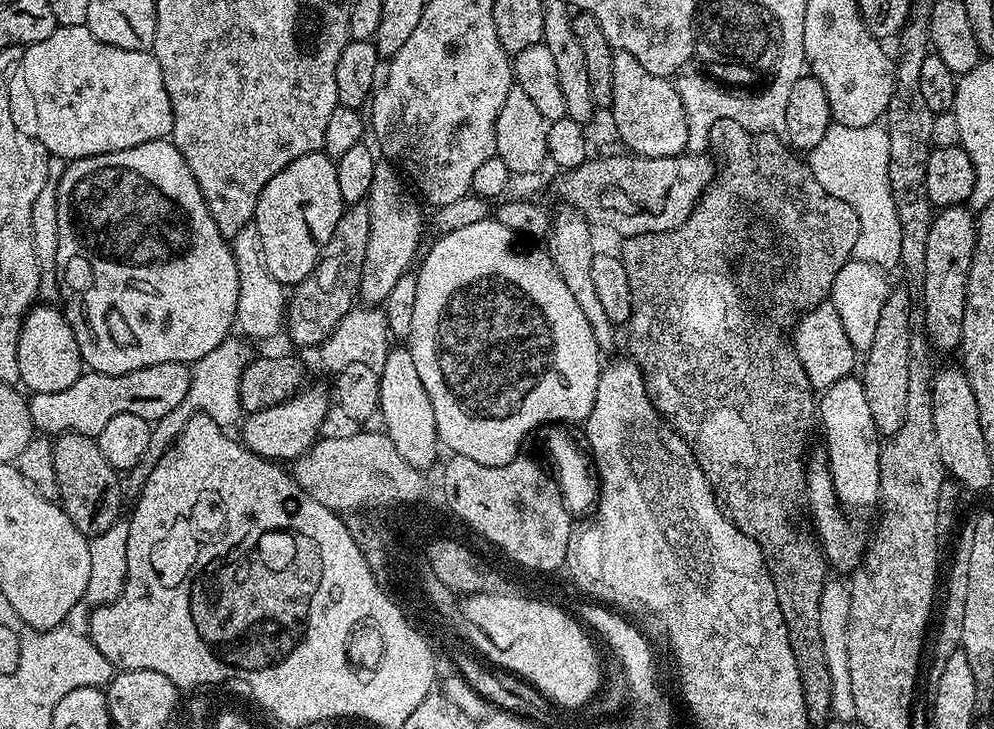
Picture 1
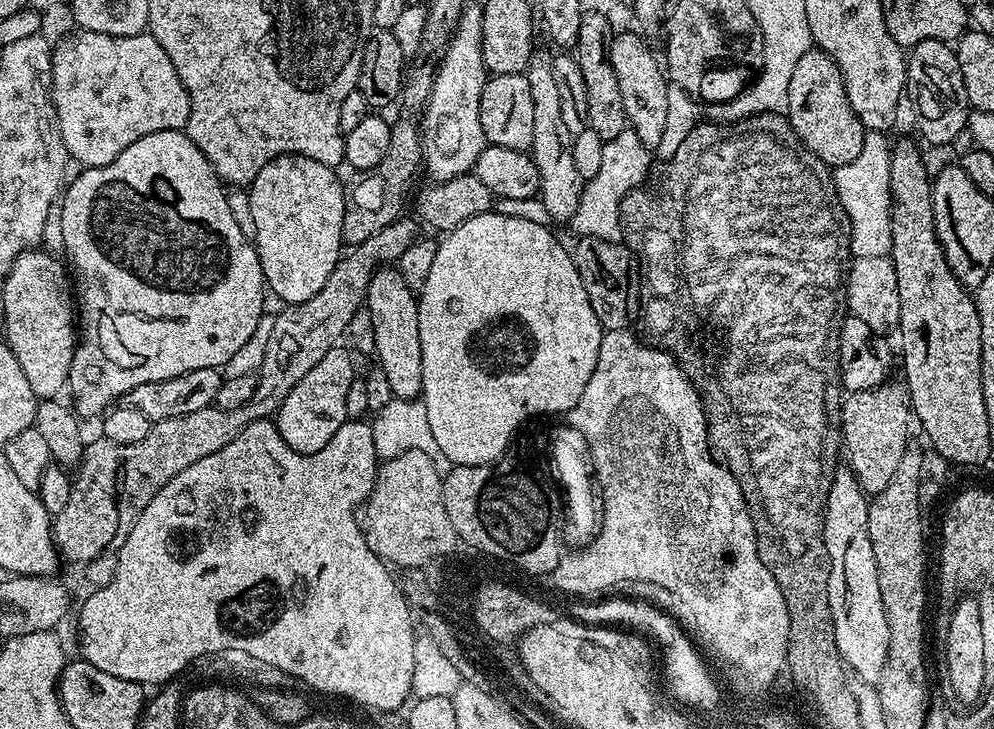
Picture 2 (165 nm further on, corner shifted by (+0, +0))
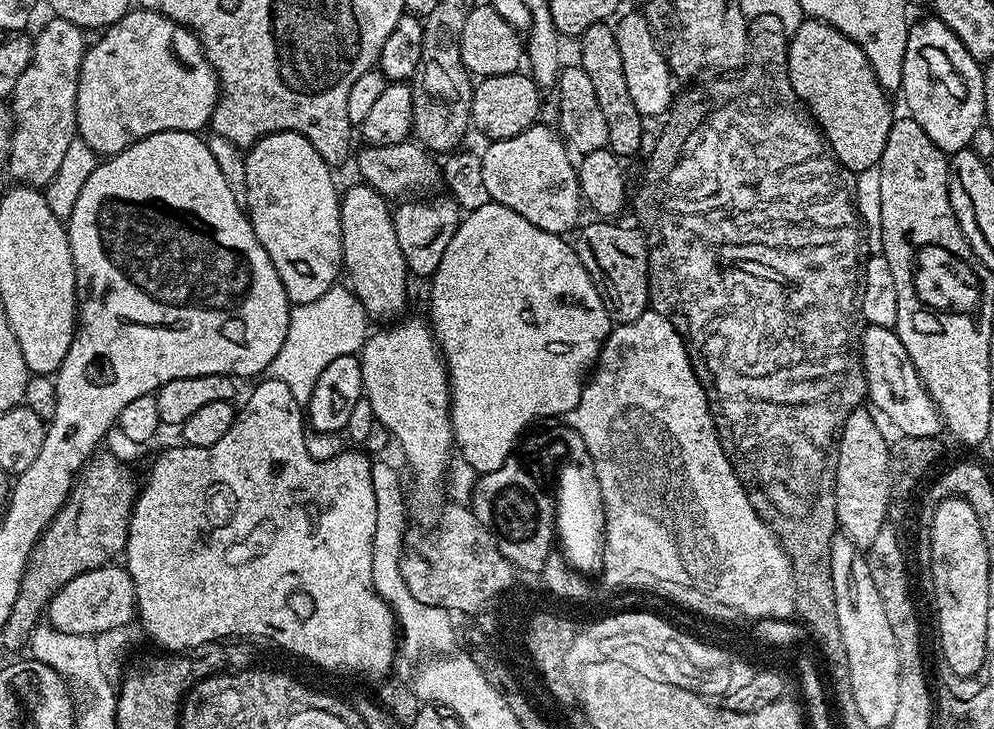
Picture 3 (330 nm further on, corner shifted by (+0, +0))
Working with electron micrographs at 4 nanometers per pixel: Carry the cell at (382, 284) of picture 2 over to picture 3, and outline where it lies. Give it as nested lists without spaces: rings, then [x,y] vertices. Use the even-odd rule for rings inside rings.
[[[356,182],[353,188],[343,189],[340,198],[340,225],[342,226],[342,250],[344,251],[343,271],[352,293],[362,302],[369,317],[373,321],[392,322],[401,315],[400,311],[408,304],[408,280],[410,273],[406,266],[406,258],[402,258],[402,249],[398,246],[398,238],[394,235],[393,209],[388,208],[389,201],[380,196],[370,185]]]

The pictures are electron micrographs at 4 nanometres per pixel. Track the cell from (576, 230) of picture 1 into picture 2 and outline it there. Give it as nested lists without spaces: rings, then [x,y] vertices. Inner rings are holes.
[[[533,51],[532,61],[526,69],[526,75],[530,82],[530,94],[534,97],[534,142],[530,149],[532,160],[538,166],[538,178],[540,179],[540,191],[538,200],[544,203],[544,208],[556,220],[571,221],[573,214],[578,210],[578,202],[582,202],[585,181],[582,174],[574,167],[574,150],[572,149],[573,133],[566,130],[566,121],[562,118],[562,106],[558,95],[558,86],[554,83],[554,70],[552,69],[552,56],[549,53]]]

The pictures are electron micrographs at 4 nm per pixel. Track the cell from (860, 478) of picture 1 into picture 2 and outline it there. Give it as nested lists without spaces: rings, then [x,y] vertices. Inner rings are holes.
[[[847,466],[837,467],[830,482],[830,494],[824,507],[824,541],[830,558],[830,582],[828,583],[828,601],[830,614],[834,622],[834,638],[838,642],[840,657],[845,665],[860,680],[869,686],[880,679],[890,646],[890,626],[886,622],[886,610],[882,606],[882,590],[878,590],[878,566],[874,562],[874,546],[870,546],[868,533],[869,497],[862,490],[858,478]]]

